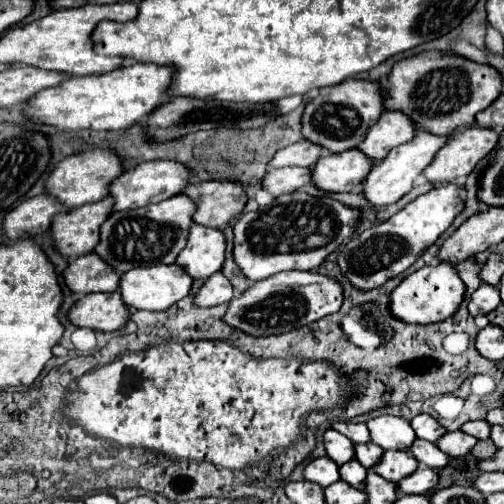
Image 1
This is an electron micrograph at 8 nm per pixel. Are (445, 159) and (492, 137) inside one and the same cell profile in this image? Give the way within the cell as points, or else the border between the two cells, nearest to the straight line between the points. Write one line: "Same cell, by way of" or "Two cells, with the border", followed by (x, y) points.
Same cell, by way of (455, 149), (482, 135)

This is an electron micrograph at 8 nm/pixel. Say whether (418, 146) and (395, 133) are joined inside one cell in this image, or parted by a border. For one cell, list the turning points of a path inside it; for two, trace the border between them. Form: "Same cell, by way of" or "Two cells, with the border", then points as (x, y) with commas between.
Two cells, with the border (376, 162), (385, 159), (391, 149), (404, 145), (413, 139), (417, 129)

